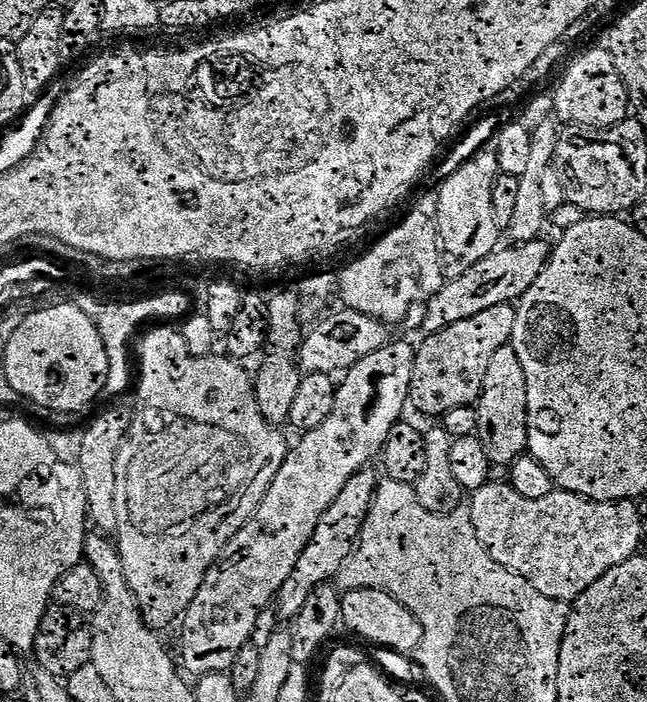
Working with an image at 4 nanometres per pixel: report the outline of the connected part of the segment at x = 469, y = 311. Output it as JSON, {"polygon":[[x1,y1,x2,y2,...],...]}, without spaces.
{"polygon":[[537,238,509,247,502,252,494,250,489,256,483,256,472,268,460,272,457,280,450,281,442,290,440,288,423,309,425,310,423,331,428,334,441,332,454,322,474,318,474,314,482,314,482,310,511,305,519,301,521,296,525,296,530,286,534,286,536,279,548,266,550,244,547,244,544,238]]}

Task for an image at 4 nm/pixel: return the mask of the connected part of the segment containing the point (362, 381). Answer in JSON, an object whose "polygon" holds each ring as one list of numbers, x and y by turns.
{"polygon":[[400,340,397,342,389,342,382,350,374,350,374,354,366,354,366,358,362,358,362,362,358,362,353,368,348,369,346,375,343,377,343,382,336,389,336,405,334,406,333,413,320,426,312,431,305,431,300,436,300,445,293,447,289,451,287,458,284,460,282,470,278,470,278,474,274,478,274,482,270,486,270,490,262,498,262,502,258,506,258,510,254,515,247,520,244,524,243,530,224,548,224,554,220,557,214,567,206,574,206,578,202,582,202,586,198,590,198,594,194,598,194,602,190,602,188,611,182,617,182,625,184,624,184,637,180,640,180,656,184,659,184,666,182,668,185,673,193,672,196,678,201,678,208,675,213,675,215,672,229,671,232,663,240,656,240,651,244,647,249,647,252,632,255,630,255,623,258,622,258,616,262,614,264,609,273,603,279,597,282,586,286,582,286,578,290,578,290,574,294,570,294,566,298,562,298,558,302,558,302,550,306,550,306,546,310,542,310,538,314,534,314,530,318,526,318,522,322,518,322,514,326,514,326,510,330,510,330,506,338,498,338,494,342,494,342,490,352,478,365,471,364,468,372,459,379,457,384,451,384,443,390,434,390,430,394,430,396,424,401,423,404,412,404,407,407,409,410,404,410,397,408,391,412,385,412,364,416,360,417,345,407,344,406,341]]}

